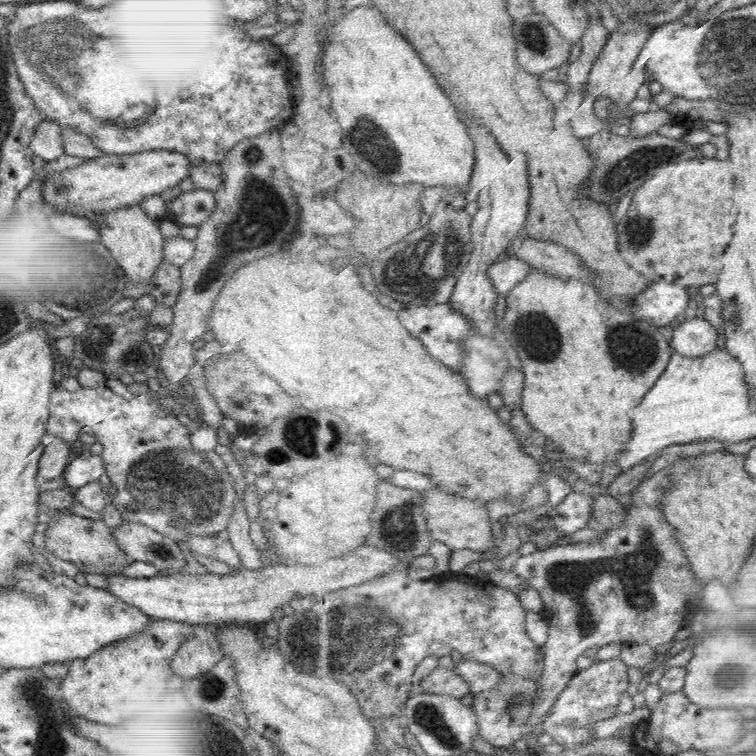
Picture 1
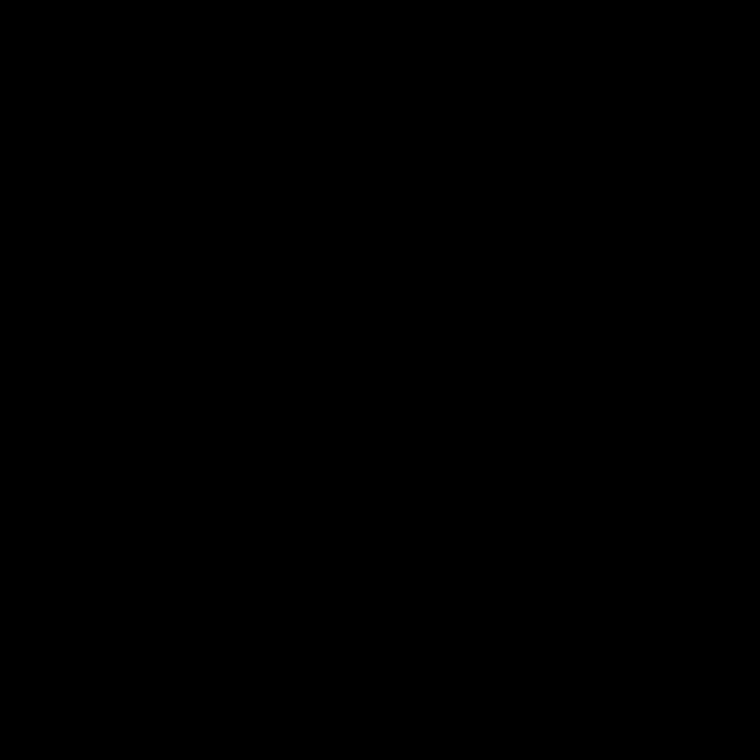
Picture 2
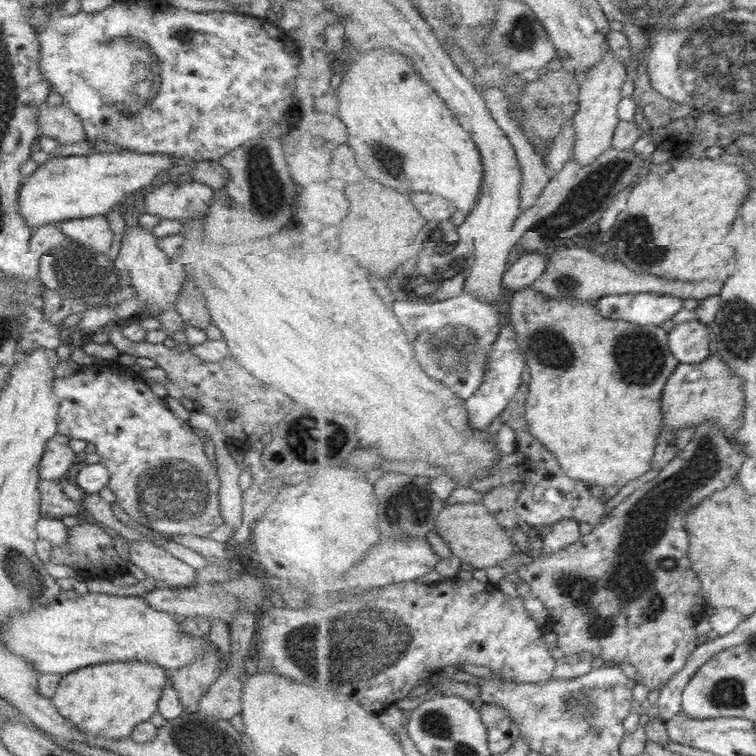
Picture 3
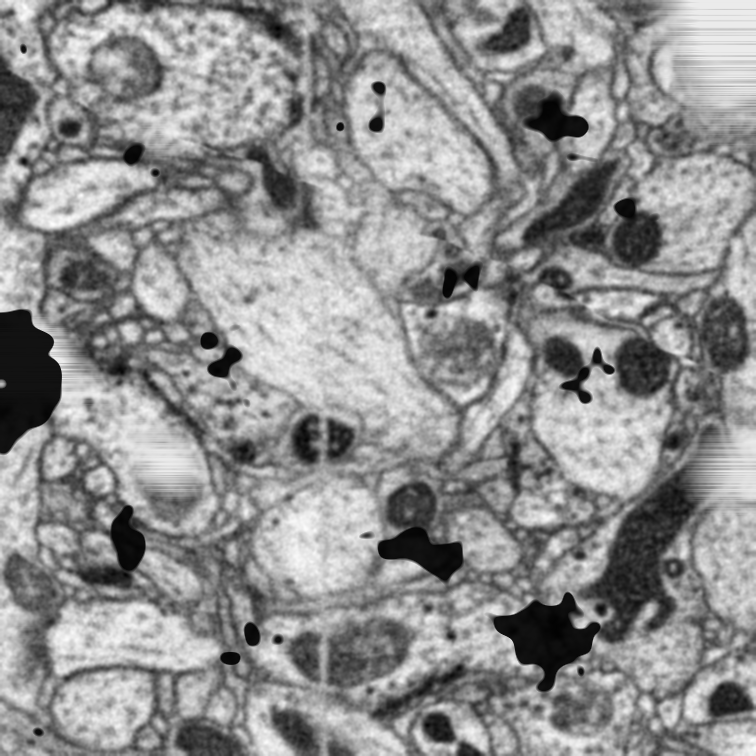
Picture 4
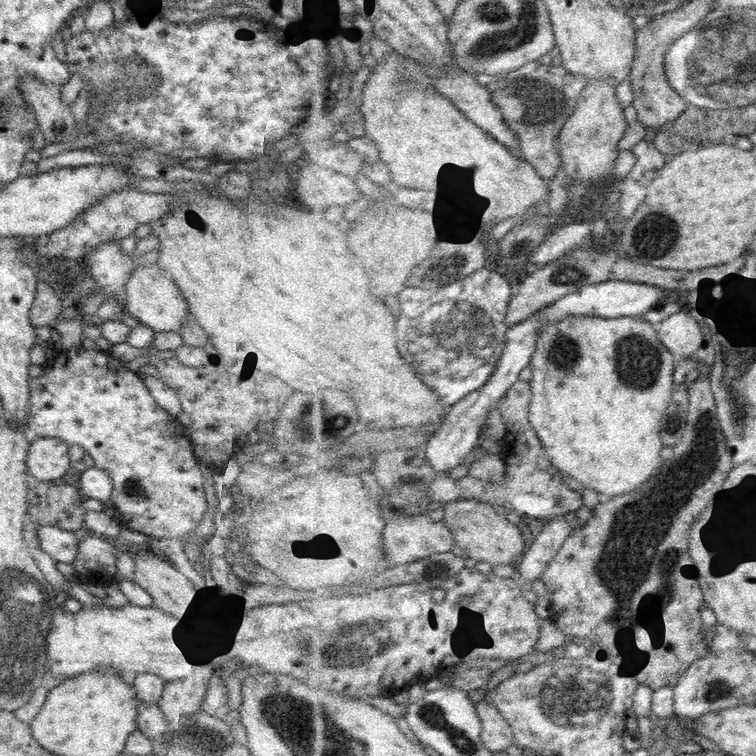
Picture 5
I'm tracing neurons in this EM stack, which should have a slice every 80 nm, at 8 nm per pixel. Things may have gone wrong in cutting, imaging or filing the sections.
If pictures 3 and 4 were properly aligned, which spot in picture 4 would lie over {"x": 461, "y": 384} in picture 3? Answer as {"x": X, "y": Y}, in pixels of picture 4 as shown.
{"x": 463, "y": 388}

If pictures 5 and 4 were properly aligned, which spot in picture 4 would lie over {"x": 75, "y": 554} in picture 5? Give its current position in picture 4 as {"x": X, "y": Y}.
{"x": 86, "y": 550}

